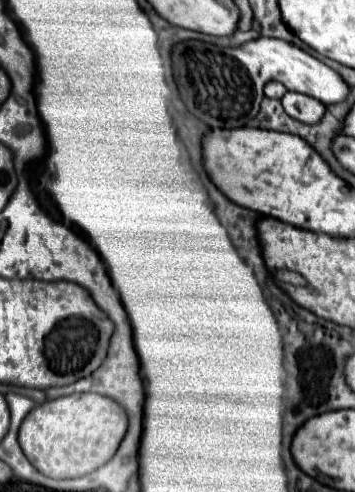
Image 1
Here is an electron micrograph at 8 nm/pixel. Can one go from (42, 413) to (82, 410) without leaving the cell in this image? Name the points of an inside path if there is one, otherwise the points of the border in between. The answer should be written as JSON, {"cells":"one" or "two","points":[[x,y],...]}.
{"cells":"one","points":[[60,424],[69,414]]}

